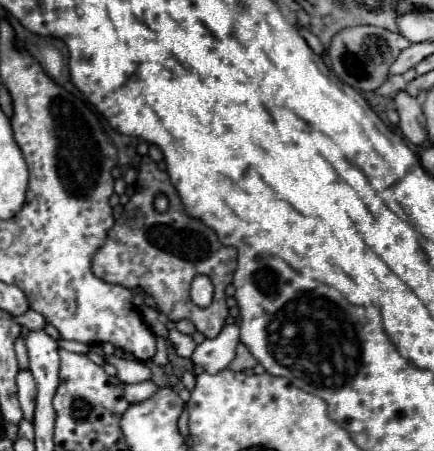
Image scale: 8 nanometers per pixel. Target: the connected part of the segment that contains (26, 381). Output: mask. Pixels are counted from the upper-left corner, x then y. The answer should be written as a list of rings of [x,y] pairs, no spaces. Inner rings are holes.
[[[19,369],[19,373],[17,373],[17,387],[19,387],[19,403],[21,403],[23,417],[27,421],[31,421],[31,415],[33,415],[33,409],[35,409],[37,385],[35,385],[35,379],[33,379],[29,369]]]

